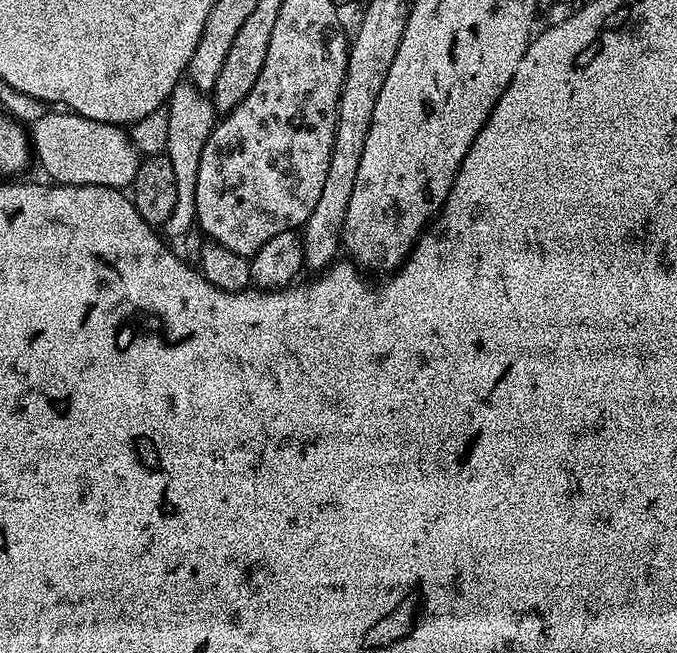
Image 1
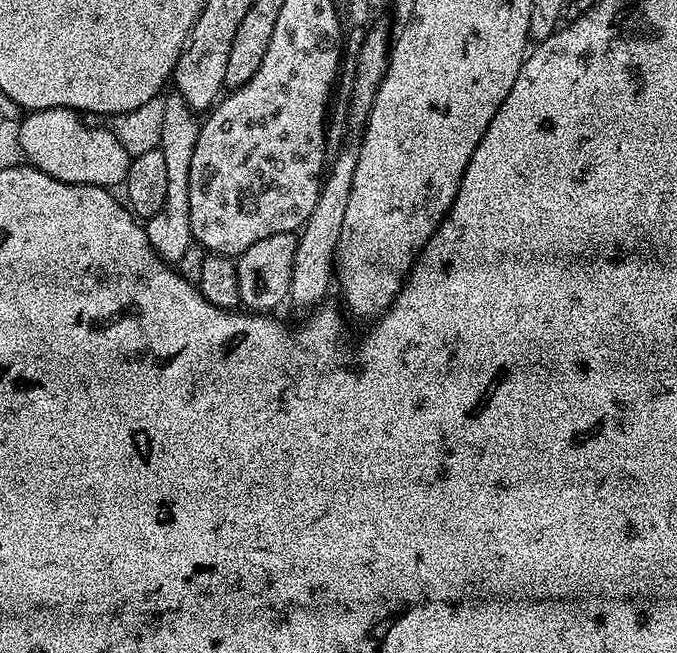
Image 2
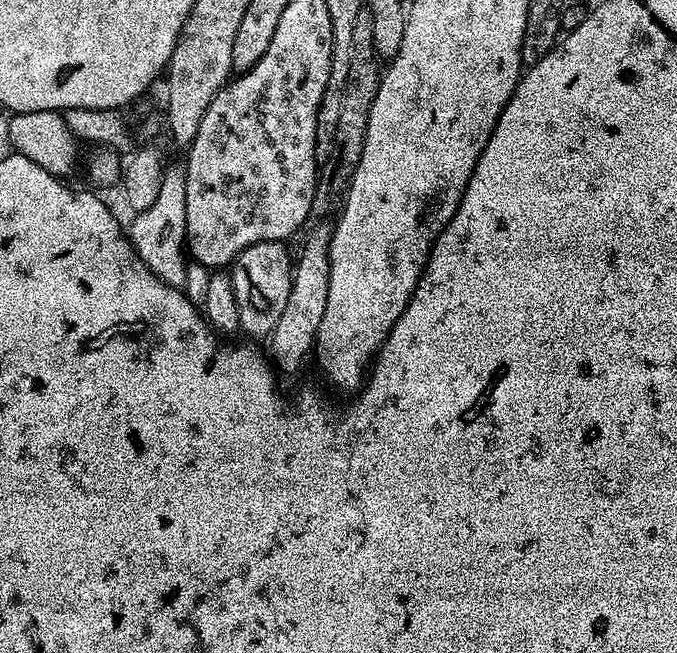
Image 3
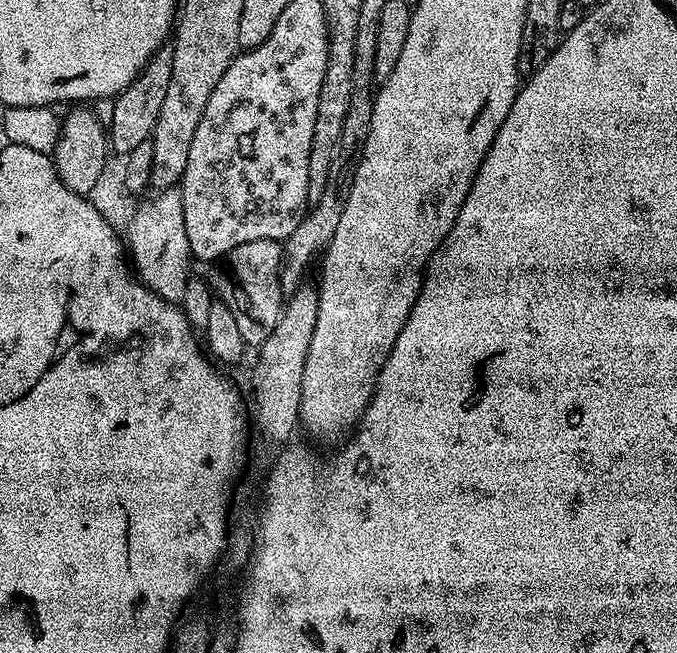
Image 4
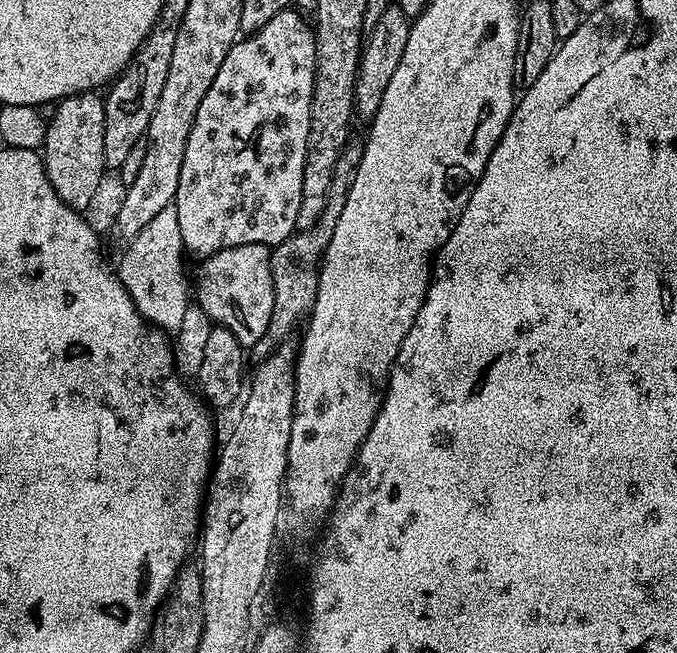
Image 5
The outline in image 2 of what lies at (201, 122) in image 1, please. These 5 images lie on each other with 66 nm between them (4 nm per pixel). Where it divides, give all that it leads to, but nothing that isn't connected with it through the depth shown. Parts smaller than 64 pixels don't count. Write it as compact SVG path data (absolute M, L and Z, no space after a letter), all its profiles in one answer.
M178 94L169 95L165 106L159 148L166 158L168 189L165 204L153 217L146 220L146 231L150 246L160 255L160 259L176 266L182 254L186 254L187 248L194 242L190 230L190 158L194 158L194 146L198 142L201 121Z

